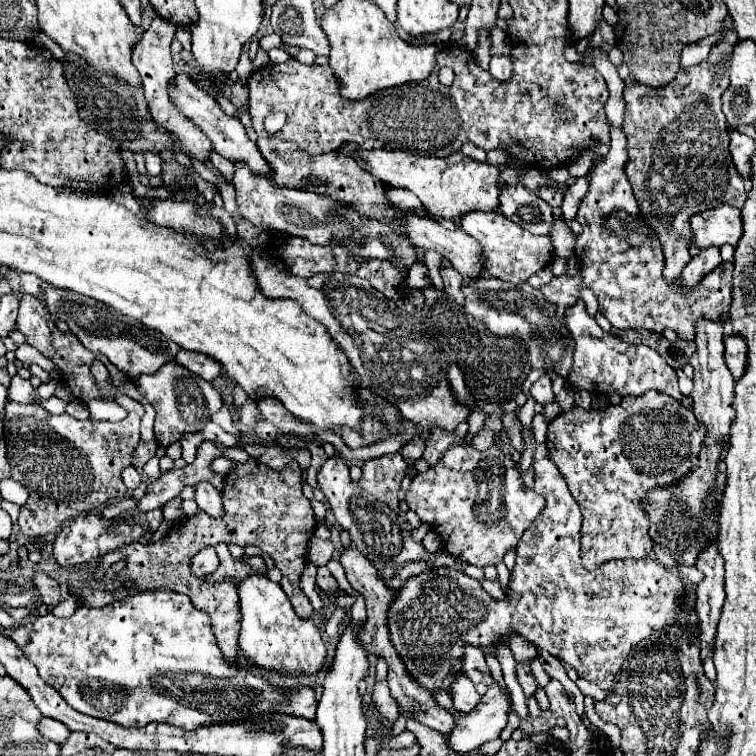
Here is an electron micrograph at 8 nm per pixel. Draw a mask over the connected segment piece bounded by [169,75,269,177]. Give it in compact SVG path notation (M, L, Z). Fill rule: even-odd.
M175 75L175 81L169 83L169 99L171 103L187 117L191 119L213 143L213 149L223 155L225 159L229 161L245 161L249 167L253 167L253 173L261 173L261 175L267 175L269 177L269 165L265 163L265 159L261 157L257 145L247 137L245 133L245 127L241 125L239 119L233 119L229 117L221 105L217 103L217 99L213 99L205 89L201 89L193 77L187 77L187 75Z

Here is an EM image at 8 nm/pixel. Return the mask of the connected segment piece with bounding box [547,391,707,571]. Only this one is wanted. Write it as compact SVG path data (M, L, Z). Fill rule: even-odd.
M647 391L639 397L623 397L619 405L593 409L573 405L569 411L559 413L553 421L549 421L549 459L565 477L583 513L581 561L587 571L595 571L613 559L645 559L653 551L655 543L649 535L649 513L641 507L641 501L649 491L671 487L689 475L693 467L699 465L699 453L705 437L707 429L695 419L695 413L659 391Z

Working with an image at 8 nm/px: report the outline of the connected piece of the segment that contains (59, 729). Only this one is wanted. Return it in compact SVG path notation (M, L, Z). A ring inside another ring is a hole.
M44 716L39 721L39 729L41 729L41 735L45 735L46 738L55 741L55 743L65 743L67 737L71 735L71 731L61 721L47 719Z

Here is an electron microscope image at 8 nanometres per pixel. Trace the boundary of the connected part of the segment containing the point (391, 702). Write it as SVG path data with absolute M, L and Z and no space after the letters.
M385 678L385 685L374 686L372 701L384 717L391 723L395 723L400 714L396 701L389 693L388 682Z

